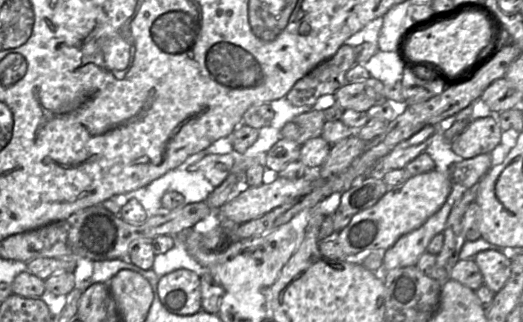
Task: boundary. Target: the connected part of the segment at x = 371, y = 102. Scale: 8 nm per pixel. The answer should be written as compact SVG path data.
M375 78L347 83L334 94L334 101L344 110L367 112L386 101L385 85Z

